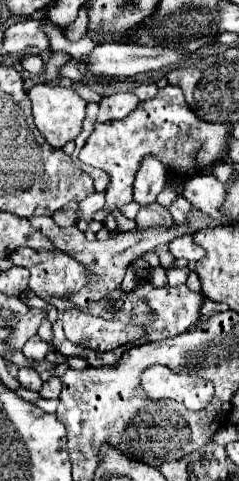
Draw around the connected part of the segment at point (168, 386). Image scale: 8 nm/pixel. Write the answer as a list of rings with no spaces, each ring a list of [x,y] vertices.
[[[160,364],[146,368],[140,380],[148,398],[172,398],[194,412],[202,410],[214,394],[214,386],[210,384],[210,380],[200,378],[194,372],[176,372]]]

